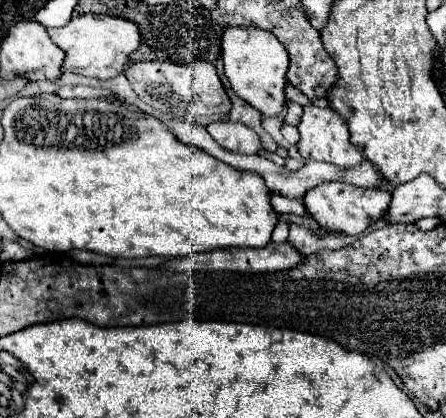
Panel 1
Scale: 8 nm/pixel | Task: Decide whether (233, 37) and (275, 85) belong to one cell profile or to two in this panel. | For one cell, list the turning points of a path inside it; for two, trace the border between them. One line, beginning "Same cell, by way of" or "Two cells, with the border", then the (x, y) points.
Same cell, by way of (248, 50)

